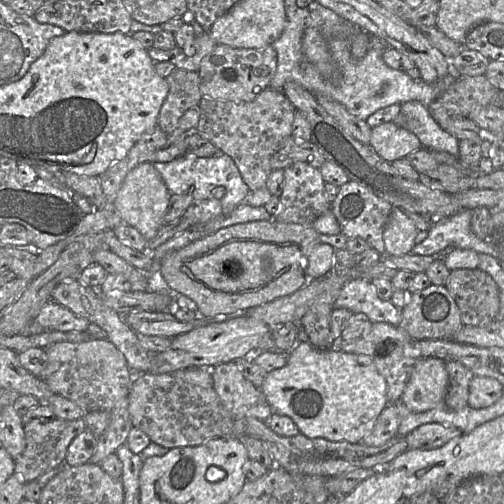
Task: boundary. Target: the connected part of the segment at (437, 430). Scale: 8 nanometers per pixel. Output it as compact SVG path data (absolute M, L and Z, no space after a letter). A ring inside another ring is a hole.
M426 423L405 436L409 449L440 448L463 432L451 423Z

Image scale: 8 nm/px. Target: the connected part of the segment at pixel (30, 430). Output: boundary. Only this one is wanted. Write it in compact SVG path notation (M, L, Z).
M55 418L49 422L27 422L23 424L26 446L20 456L15 458L14 474L28 483L41 475L65 463L66 453L72 440L86 430L83 419L64 420Z

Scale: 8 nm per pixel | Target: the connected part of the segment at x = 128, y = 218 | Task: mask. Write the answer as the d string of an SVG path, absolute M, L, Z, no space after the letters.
M145 162L133 168L126 175L113 206L119 212L122 220L136 228L149 242L155 238L164 225L168 225L164 224L164 216L169 198L170 192L160 173L155 169L153 163Z

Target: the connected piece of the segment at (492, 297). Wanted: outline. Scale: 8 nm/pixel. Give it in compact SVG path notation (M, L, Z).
M452 270L445 284L461 313L463 325L486 326L499 311L499 289L483 270Z

